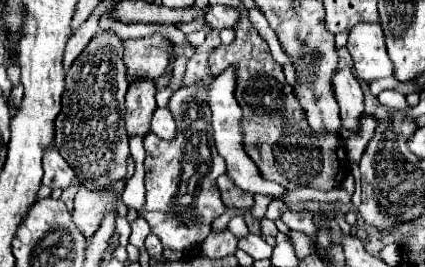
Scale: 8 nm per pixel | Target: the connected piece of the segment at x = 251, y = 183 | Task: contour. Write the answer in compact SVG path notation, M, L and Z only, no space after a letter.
M225 69L219 77L213 79L211 93L209 93L207 101L209 101L211 111L213 111L211 119L213 119L213 129L215 129L215 147L217 147L217 153L227 163L227 175L229 175L229 179L239 189L243 189L247 193L260 193L276 198L285 194L287 189L281 185L275 185L275 182L266 181L259 175L259 169L257 169L255 161L251 161L251 157L245 151L245 145L243 145L243 129L241 129L243 111L239 109L239 103L235 101L235 71L233 69Z

